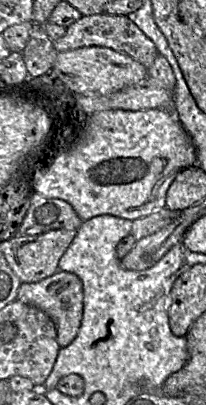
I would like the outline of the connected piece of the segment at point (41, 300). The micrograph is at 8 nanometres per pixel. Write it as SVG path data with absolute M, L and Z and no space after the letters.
M57 271L39 282L21 283L16 299L42 310L51 318L56 326L57 342L61 348L68 346L77 336L83 316L83 284L74 273Z

